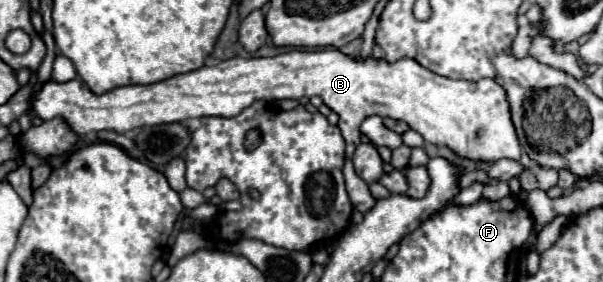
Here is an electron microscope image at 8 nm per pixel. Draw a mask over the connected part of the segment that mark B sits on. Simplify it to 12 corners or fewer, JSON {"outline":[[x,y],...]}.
{"outline":[[338,50],[230,58],[96,96],[30,96],[76,136],[320,96],[350,158],[378,114],[474,162],[520,160],[506,92]]}

